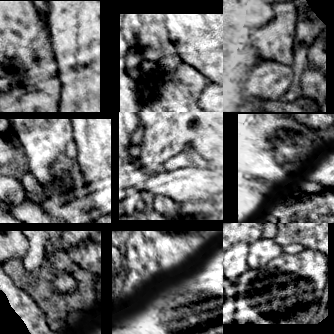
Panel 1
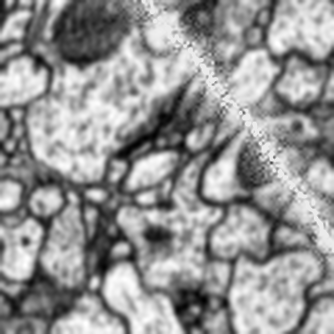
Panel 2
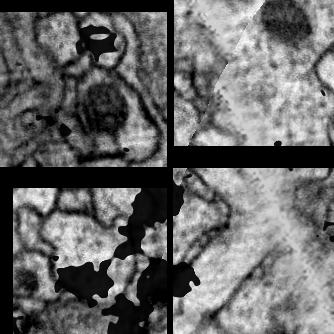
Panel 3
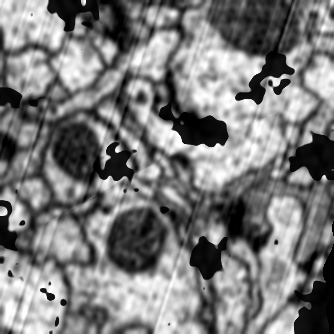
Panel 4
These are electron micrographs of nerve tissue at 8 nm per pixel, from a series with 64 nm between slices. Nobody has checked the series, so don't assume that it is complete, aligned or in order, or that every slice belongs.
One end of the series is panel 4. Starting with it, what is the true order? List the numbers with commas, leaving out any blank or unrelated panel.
4, 2, 1, 3

